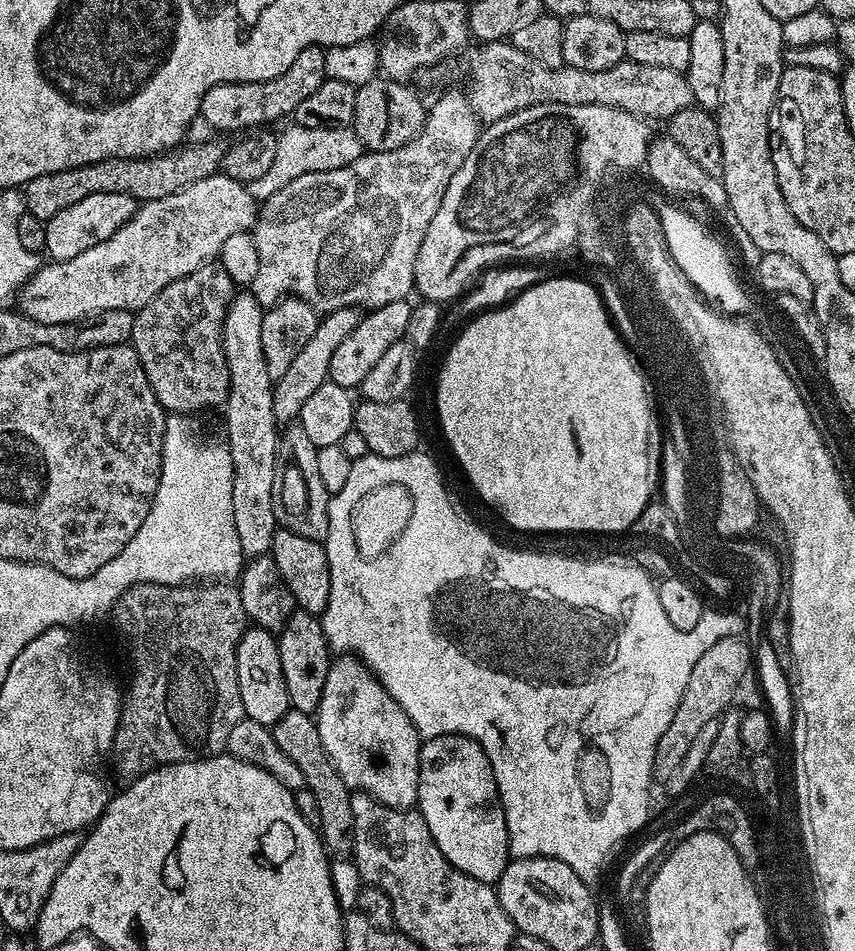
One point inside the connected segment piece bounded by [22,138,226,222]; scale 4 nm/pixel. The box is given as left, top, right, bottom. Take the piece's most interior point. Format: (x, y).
(151, 177)

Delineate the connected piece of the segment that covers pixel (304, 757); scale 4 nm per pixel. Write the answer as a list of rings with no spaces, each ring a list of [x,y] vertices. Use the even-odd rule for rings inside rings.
[[[289,710],[279,722],[271,725],[271,729],[274,742],[278,742],[278,746],[282,746],[282,751],[296,763],[298,770],[302,770],[304,787],[310,790],[310,794],[314,794],[318,810],[322,810],[322,822],[318,831],[325,848],[337,857],[347,857],[354,846],[354,814],[350,810],[352,792],[346,786],[346,782],[342,782],[338,770],[334,770],[322,746],[322,738],[318,738],[315,719],[309,713]]]

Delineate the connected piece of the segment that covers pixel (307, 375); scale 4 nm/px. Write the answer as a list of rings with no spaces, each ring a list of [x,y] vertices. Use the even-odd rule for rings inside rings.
[[[343,308],[327,313],[317,323],[314,334],[310,334],[310,342],[306,342],[306,346],[302,346],[302,350],[294,357],[294,362],[290,362],[286,374],[275,377],[272,397],[277,425],[287,426],[293,423],[299,417],[306,398],[310,398],[310,394],[314,394],[318,386],[329,380],[330,357],[334,355],[334,350],[338,350],[338,345],[353,332],[354,326],[358,326],[361,315],[360,308]]]

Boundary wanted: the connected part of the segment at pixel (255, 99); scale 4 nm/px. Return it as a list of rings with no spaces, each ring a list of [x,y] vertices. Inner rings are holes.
[[[317,44],[306,46],[298,58],[294,58],[294,66],[286,70],[278,78],[263,80],[262,82],[226,82],[218,86],[210,86],[206,90],[206,98],[202,98],[200,115],[210,122],[213,133],[236,132],[244,134],[249,130],[259,129],[261,126],[272,126],[275,120],[291,117],[298,105],[326,79],[325,49]]]

